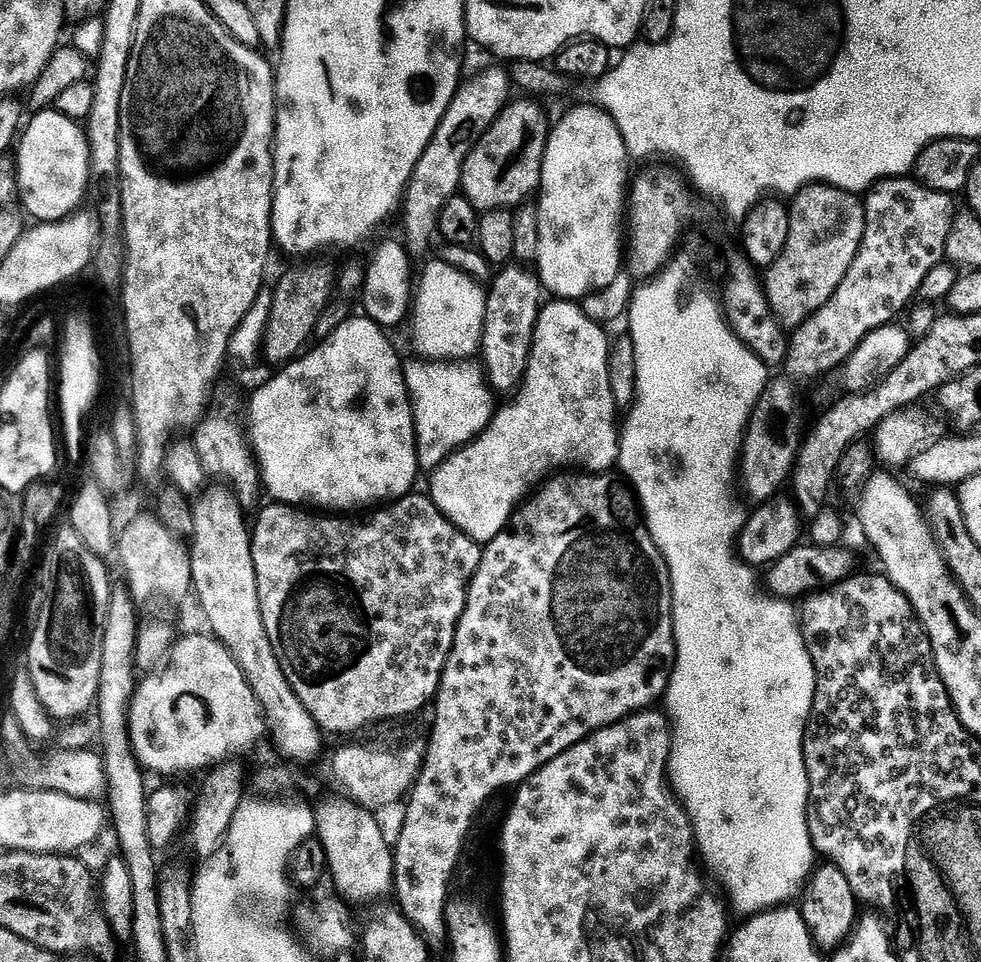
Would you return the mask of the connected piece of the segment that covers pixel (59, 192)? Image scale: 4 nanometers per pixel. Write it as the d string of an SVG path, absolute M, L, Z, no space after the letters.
M37 111L32 117L34 117L33 120L29 124L27 121L26 127L19 133L18 147L14 152L18 200L20 196L25 210L33 216L33 221L63 220L65 216L71 215L81 207L80 202L84 198L84 190L88 186L88 178L90 179L90 173L93 171L88 137L85 129L77 121L66 118L61 112Z

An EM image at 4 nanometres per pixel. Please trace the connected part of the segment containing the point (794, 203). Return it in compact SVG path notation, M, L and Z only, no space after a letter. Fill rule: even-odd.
M809 184L791 197L788 217L790 238L786 238L786 246L782 254L778 254L778 262L767 269L766 291L772 315L781 328L795 330L802 327L818 309L826 306L834 290L842 286L842 278L846 278L846 270L850 270L864 237L864 200L857 193L835 188L833 184Z

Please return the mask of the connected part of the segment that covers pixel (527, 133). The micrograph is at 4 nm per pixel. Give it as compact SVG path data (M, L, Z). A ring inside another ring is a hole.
M528 98L513 99L502 109L499 118L486 130L486 134L470 150L462 170L462 195L476 207L476 211L515 210L527 205L540 191L542 162L548 145L550 120L544 117L539 103Z

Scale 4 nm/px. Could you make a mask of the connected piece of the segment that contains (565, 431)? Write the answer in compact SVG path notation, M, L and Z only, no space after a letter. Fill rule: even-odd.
M559 298L551 302L553 304L545 303L540 309L528 369L524 383L515 393L516 401L506 405L501 412L499 409L487 428L471 444L465 444L459 452L452 453L433 475L436 477L432 480L430 499L456 527L481 546L508 525L508 519L521 501L549 474L557 470L604 474L615 469L620 458L618 420L616 424L618 409L610 390L609 333L591 320L579 303Z

